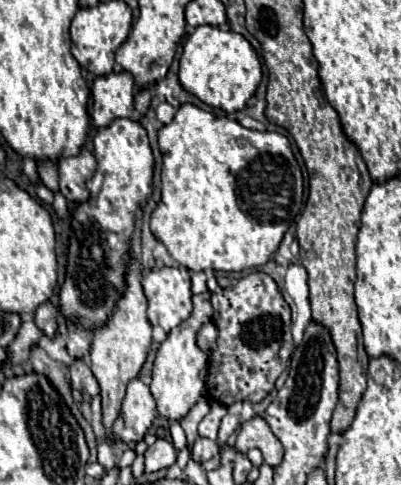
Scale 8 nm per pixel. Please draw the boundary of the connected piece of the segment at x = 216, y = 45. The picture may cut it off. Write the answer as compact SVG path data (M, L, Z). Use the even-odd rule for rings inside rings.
M200 25L184 43L178 79L188 93L196 95L206 105L234 113L244 109L246 101L256 93L262 79L262 67L256 51L240 33Z

